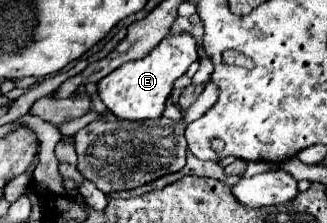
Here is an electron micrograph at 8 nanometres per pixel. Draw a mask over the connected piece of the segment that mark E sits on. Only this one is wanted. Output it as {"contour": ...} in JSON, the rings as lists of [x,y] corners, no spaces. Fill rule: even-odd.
{"contour":[[[169,34],[161,40],[157,48],[149,52],[149,56],[141,60],[127,62],[113,70],[109,76],[99,80],[97,94],[107,110],[119,120],[147,120],[159,118],[165,110],[165,102],[173,90],[173,82],[187,72],[187,68],[197,60],[195,38],[191,34]]]}

